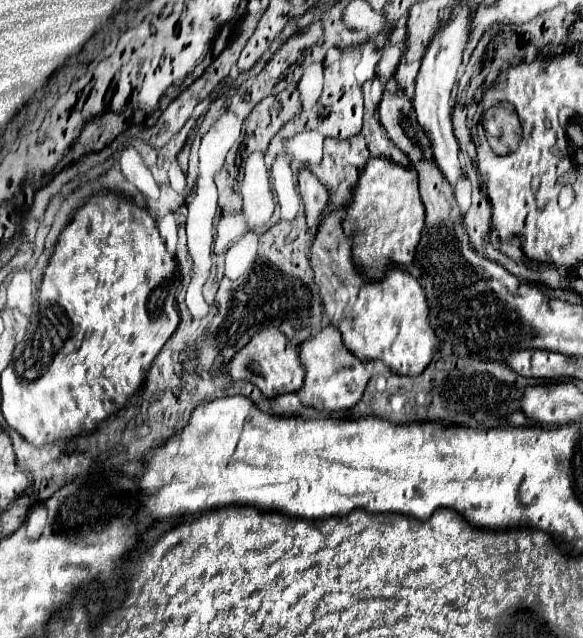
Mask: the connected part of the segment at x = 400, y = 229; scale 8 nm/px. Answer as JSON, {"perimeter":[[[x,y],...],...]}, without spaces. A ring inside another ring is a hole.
{"perimeter":[[[371,157],[359,175],[355,197],[349,203],[345,229],[355,233],[355,265],[371,277],[379,277],[383,269],[395,263],[413,263],[415,249],[425,227],[425,207],[417,189],[413,167],[403,167],[385,157]]]}

